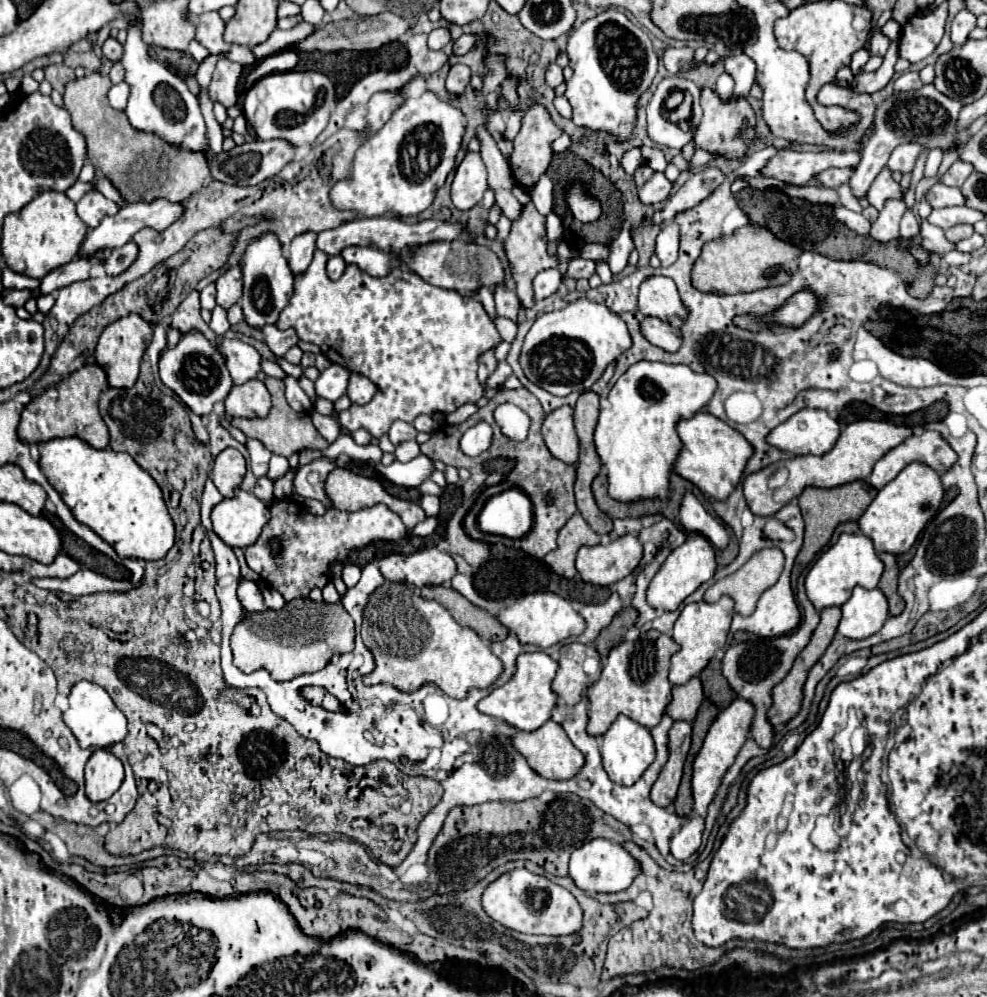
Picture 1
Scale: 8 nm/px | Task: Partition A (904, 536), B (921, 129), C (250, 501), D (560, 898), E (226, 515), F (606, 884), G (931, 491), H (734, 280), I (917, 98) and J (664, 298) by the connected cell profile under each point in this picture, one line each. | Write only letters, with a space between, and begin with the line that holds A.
A G
B I
C E
D
F
H
J

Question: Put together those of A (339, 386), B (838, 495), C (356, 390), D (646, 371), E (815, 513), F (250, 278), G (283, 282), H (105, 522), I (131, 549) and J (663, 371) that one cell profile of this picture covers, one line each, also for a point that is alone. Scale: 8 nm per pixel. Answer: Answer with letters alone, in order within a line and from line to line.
A
B E
C
D J
F G
H I

